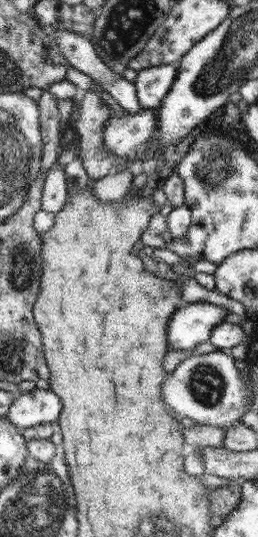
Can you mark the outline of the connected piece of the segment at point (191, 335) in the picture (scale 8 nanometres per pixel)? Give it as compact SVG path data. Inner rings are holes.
M195 303L177 309L167 328L171 350L192 351L198 344L208 342L228 312L226 308L210 303Z

